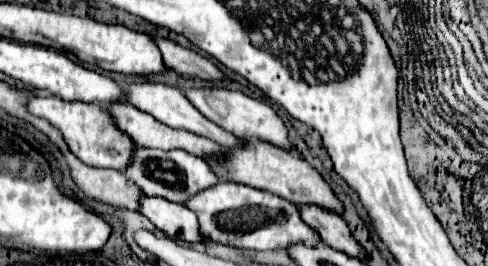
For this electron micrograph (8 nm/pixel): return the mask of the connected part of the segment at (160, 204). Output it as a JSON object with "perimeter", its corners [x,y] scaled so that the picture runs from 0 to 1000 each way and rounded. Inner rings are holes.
{"perimeter":[[[289,737],[281,797],[301,812],[346,895],[371,895],[383,910],[416,902],[416,887],[408,887],[400,805],[375,767],[359,767],[326,737]]]}

